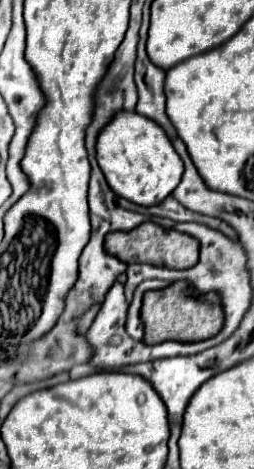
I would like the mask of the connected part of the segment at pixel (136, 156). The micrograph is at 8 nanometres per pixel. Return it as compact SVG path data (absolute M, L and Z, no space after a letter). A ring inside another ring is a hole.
M129 111L117 113L115 119L99 133L97 161L113 193L141 207L159 205L175 191L183 175L183 161L165 131L157 127L155 121Z

